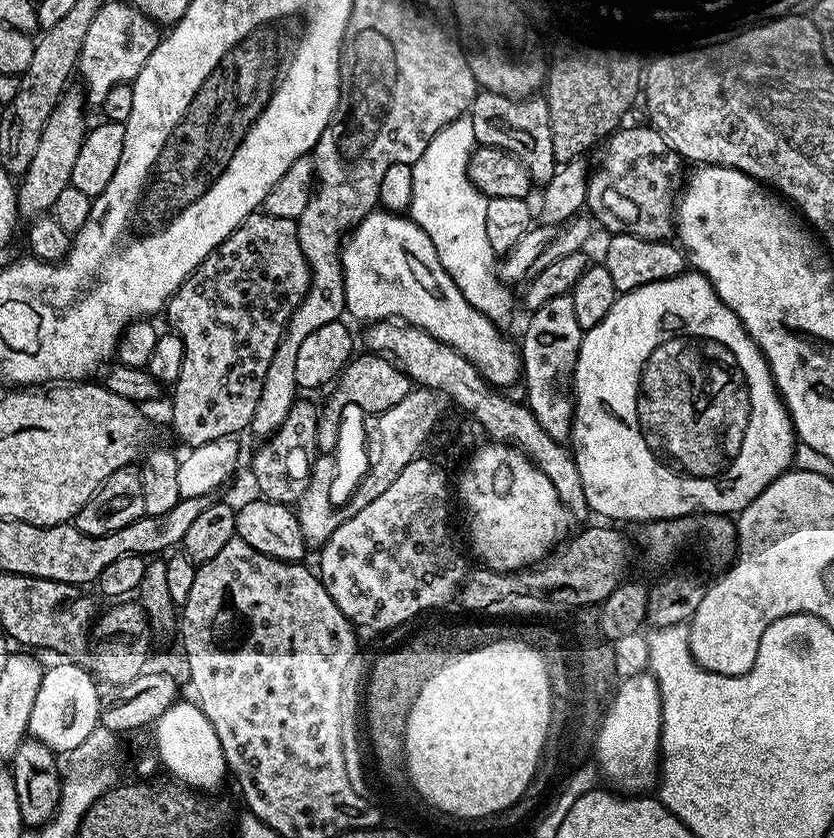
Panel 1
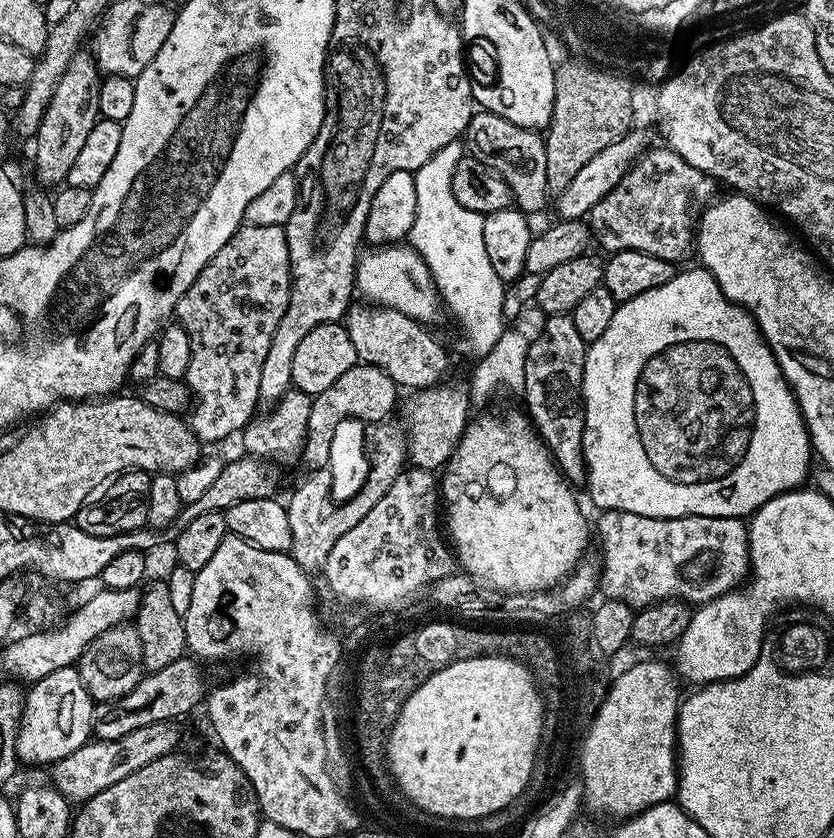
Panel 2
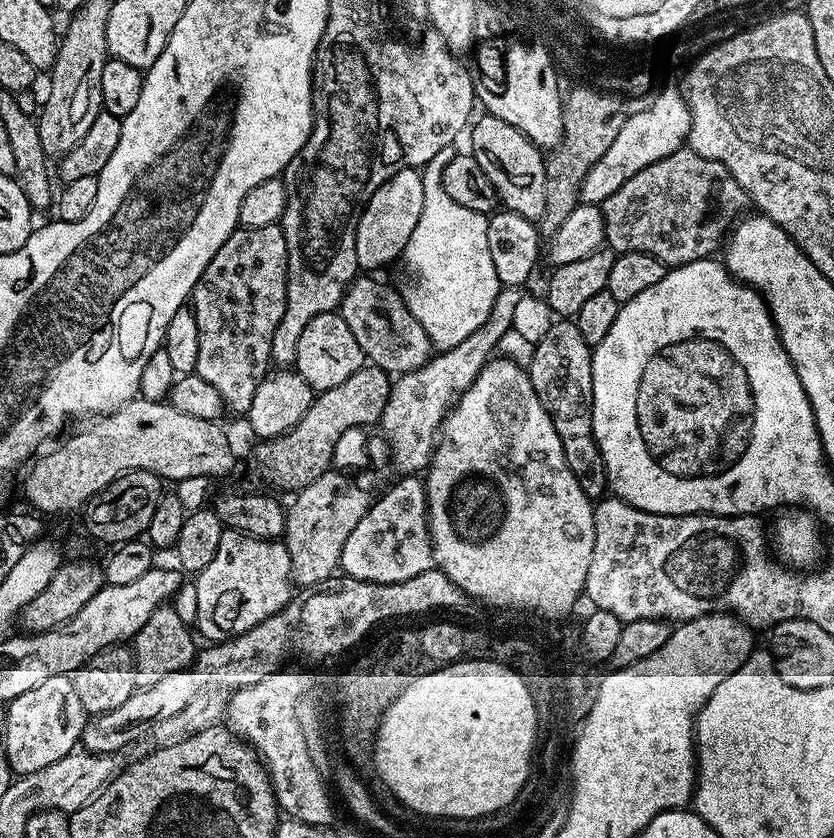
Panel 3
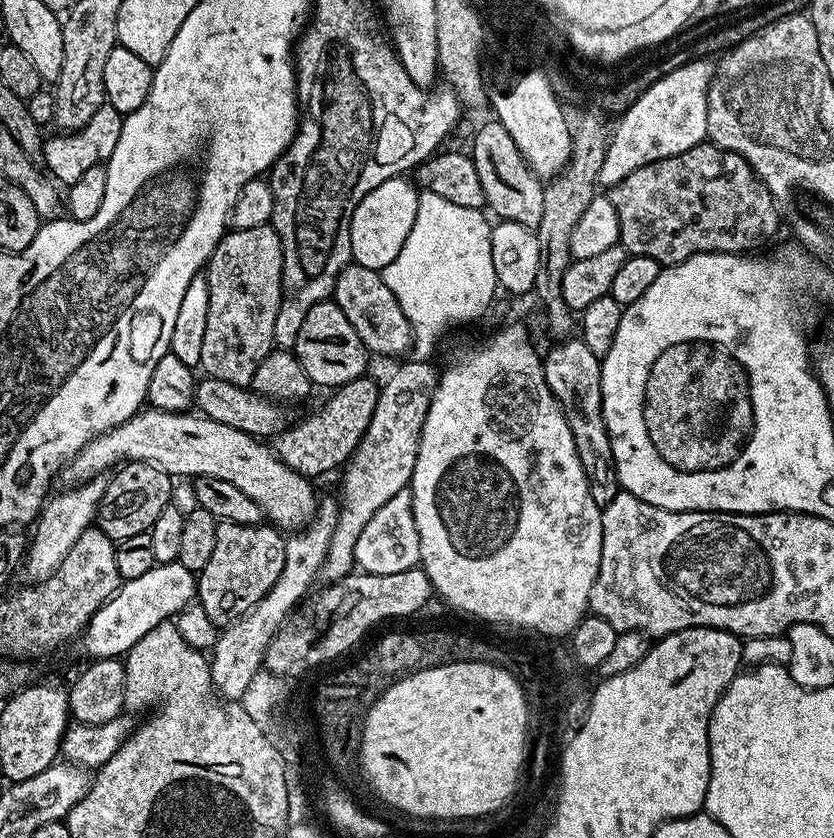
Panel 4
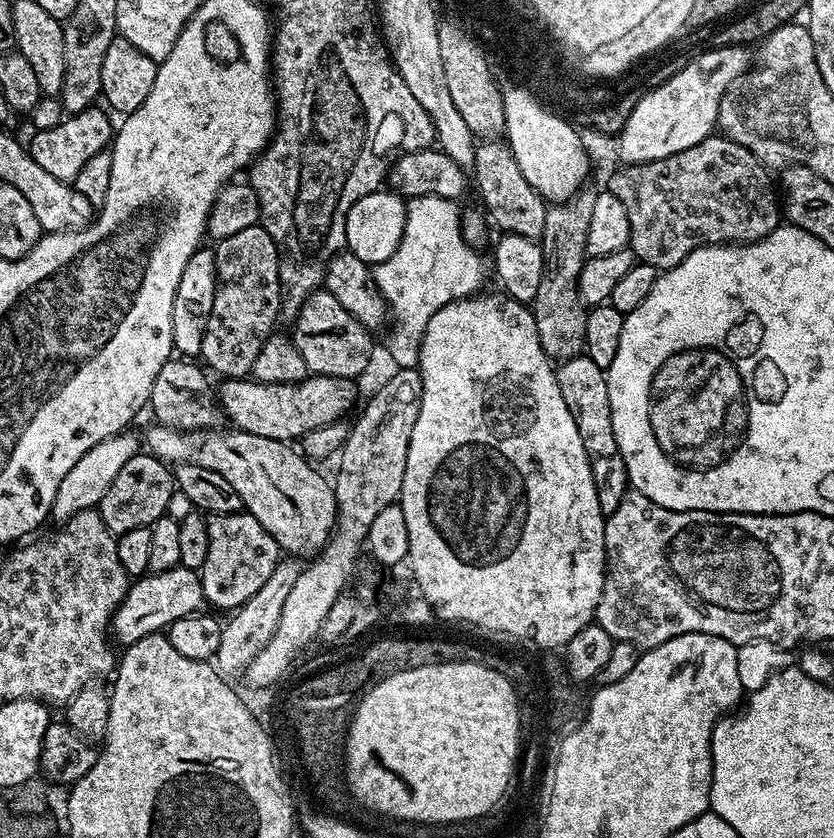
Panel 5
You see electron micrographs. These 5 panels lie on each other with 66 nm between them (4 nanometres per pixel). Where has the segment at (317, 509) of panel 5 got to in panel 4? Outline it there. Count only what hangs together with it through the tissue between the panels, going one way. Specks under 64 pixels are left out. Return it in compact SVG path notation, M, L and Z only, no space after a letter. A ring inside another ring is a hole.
M148 406L116 428L94 437L79 454L63 465L58 480L64 486L86 484L97 474L104 474L100 472L107 468L115 469L125 462L137 460L153 464L173 478L222 478L222 482L238 486L246 498L254 501L269 525L280 530L299 529L313 515L318 493L312 489L313 481L309 477L290 470L290 466L282 463L275 451L264 444L267 443L255 436L234 430L234 426L222 426L222 422L214 422L199 414L163 412Z

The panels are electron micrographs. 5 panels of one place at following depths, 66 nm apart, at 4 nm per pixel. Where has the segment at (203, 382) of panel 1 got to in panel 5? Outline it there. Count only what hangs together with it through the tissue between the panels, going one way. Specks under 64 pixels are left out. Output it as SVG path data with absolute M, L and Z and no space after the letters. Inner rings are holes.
M260 223L230 234L214 248L216 254L216 293L208 325L202 338L200 356L220 378L244 378L262 350L262 342L273 335L272 328L280 316L280 275L278 250L274 238Z

